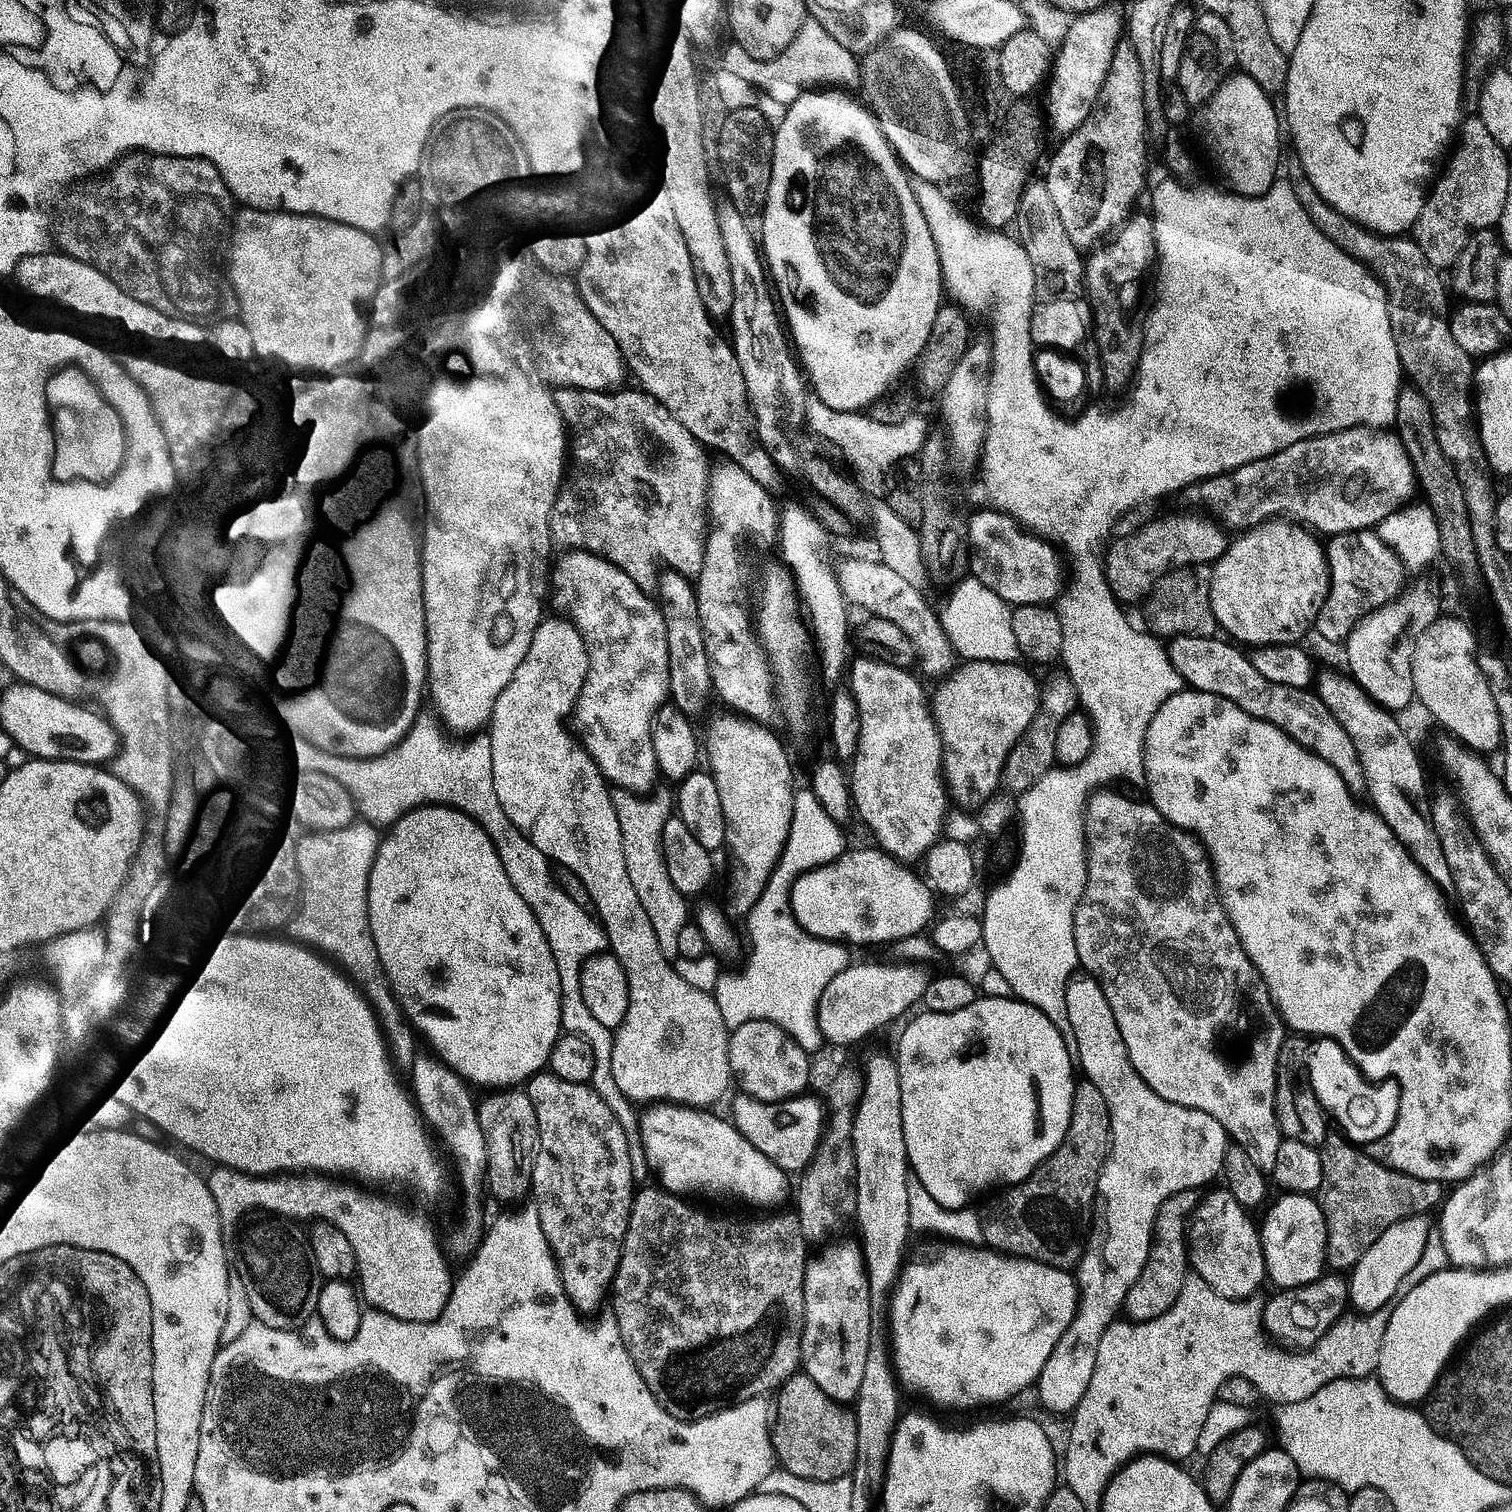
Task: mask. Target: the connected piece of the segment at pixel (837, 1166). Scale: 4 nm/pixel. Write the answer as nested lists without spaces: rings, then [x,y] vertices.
[[[850,1068],[842,1069],[833,1080],[830,1092],[826,1095],[828,1121],[823,1143],[816,1156],[801,1177],[798,1190],[798,1210],[796,1217],[800,1223],[800,1232],[808,1243],[822,1242],[828,1239],[844,1222],[856,1215],[856,1151],[854,1151],[853,1124],[855,1110],[863,1092],[861,1083]]]

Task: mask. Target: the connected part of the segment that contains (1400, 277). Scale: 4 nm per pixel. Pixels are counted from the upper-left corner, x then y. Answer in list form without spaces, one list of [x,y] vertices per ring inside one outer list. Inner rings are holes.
[[[1299,179],[1294,180],[1292,185],[1314,224],[1348,256],[1370,268],[1386,288],[1391,324],[1399,346],[1400,364],[1411,379],[1413,376],[1413,385],[1431,406],[1438,444],[1447,460],[1453,464],[1459,485],[1463,488],[1467,512],[1472,519],[1476,553],[1480,559],[1479,571],[1483,573],[1492,564],[1504,568],[1506,555],[1499,548],[1496,537],[1498,493],[1494,490],[1494,474],[1484,457],[1479,427],[1473,418],[1476,362],[1462,350],[1454,338],[1452,314],[1450,308],[1448,310],[1448,294],[1441,271],[1425,258],[1415,239],[1385,237],[1372,233],[1346,218],[1340,211],[1334,210],[1308,179]]]

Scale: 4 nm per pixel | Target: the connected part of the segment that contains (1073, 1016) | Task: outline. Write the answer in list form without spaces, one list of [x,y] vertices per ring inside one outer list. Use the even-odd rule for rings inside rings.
[[[1087,974],[1077,975],[1066,990],[1066,1010],[1068,1021],[1074,1030],[1075,1055],[1078,1057],[1079,1067],[1084,1067],[1083,1075],[1098,1090],[1102,1090],[1102,1098],[1106,1098],[1106,1106],[1110,1106],[1110,1122],[1112,1123],[1112,1147],[1108,1153],[1108,1161],[1104,1163],[1104,1172],[1107,1176],[1120,1176],[1120,1162],[1178,1162],[1174,1166],[1176,1182],[1174,1190],[1181,1188],[1184,1192],[1204,1190],[1209,1187],[1212,1179],[1219,1177],[1224,1170],[1224,1160],[1227,1158],[1227,1150],[1230,1145],[1228,1132],[1210,1114],[1190,1110],[1186,1106],[1178,1106],[1174,1102],[1166,1102],[1134,1070],[1134,1066],[1128,1057],[1126,1046],[1122,1042],[1122,1036],[1114,1022],[1114,1012],[1110,1010],[1110,1004],[1106,1002],[1106,996],[1102,994],[1100,984]]]

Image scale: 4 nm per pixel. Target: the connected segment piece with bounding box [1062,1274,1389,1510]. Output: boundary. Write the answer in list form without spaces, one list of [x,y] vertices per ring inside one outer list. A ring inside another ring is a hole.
[[[1192,1274],[1189,1275],[1186,1286],[1182,1286],[1182,1294],[1178,1294],[1178,1302],[1174,1302],[1174,1306],[1166,1314],[1162,1314],[1162,1318],[1154,1318],[1154,1322],[1146,1322],[1145,1324],[1117,1322],[1108,1327],[1098,1346],[1098,1366],[1094,1370],[1094,1378],[1090,1382],[1090,1390],[1086,1390],[1086,1398],[1082,1398],[1082,1402],[1077,1406],[1074,1415],[1071,1417],[1071,1420],[1073,1419],[1072,1437],[1068,1440],[1068,1461],[1065,1464],[1063,1461],[1062,1464],[1063,1479],[1064,1476],[1068,1479],[1068,1484],[1066,1484],[1067,1491],[1073,1492],[1082,1501],[1085,1509],[1099,1509],[1103,1494],[1108,1488],[1110,1481],[1112,1481],[1112,1477],[1128,1461],[1135,1460],[1137,1456],[1151,1454],[1162,1456],[1165,1460],[1174,1460],[1177,1462],[1188,1462],[1184,1460],[1190,1459],[1191,1456],[1195,1457],[1202,1433],[1202,1426],[1205,1425],[1213,1404],[1217,1402],[1219,1388],[1223,1384],[1236,1381],[1253,1384],[1260,1391],[1260,1395],[1265,1401],[1268,1399],[1270,1403],[1276,1404],[1275,1406],[1283,1406],[1306,1402],[1306,1398],[1318,1394],[1318,1390],[1330,1386],[1336,1380],[1366,1380],[1377,1375],[1380,1367],[1382,1342],[1386,1338],[1386,1326],[1388,1325],[1389,1318],[1387,1311],[1383,1310],[1372,1315],[1365,1315],[1363,1318],[1356,1318],[1358,1320],[1349,1320],[1349,1318],[1340,1319],[1312,1349],[1295,1352],[1292,1350],[1281,1350],[1276,1346],[1271,1348],[1270,1345],[1272,1344],[1269,1337],[1262,1331],[1262,1317],[1265,1305],[1261,1301],[1258,1301],[1259,1299],[1256,1298],[1246,1301],[1222,1298],[1222,1294],[1214,1294],[1214,1290],[1210,1290],[1210,1286],[1206,1286],[1206,1282],[1202,1277]]]

